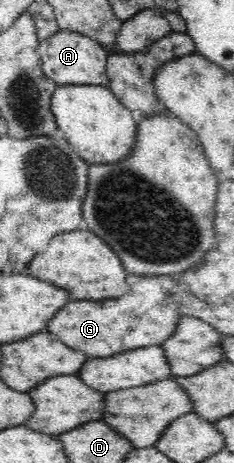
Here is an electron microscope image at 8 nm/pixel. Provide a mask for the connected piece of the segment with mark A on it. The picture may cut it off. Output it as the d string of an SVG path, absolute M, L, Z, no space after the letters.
M60 29L55 35L49 36L48 40L39 42L38 55L45 76L57 85L92 84L106 87L108 84L108 54L96 40L86 35Z

